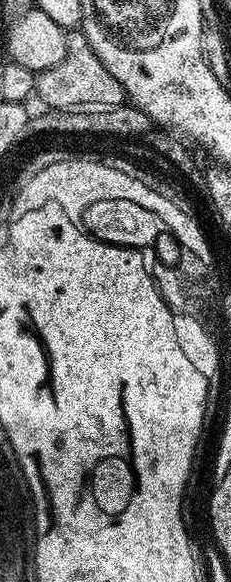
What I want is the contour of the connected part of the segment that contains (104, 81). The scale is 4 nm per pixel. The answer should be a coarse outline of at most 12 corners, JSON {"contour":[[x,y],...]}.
{"contour":[[84,32],[36,75],[53,111],[107,109],[126,99]]}

